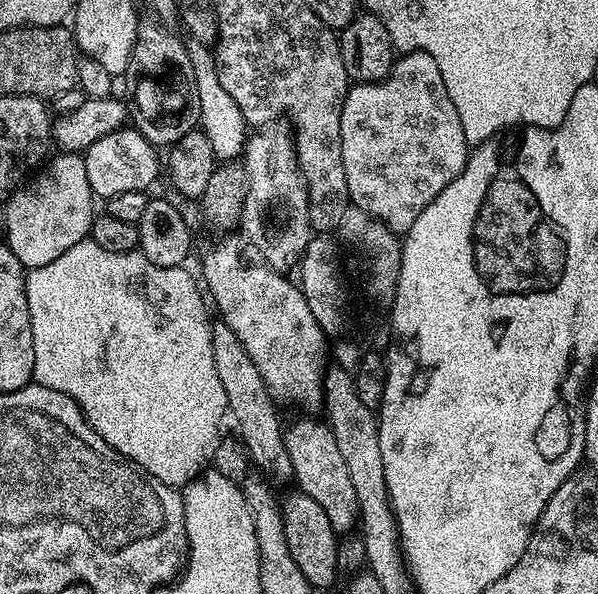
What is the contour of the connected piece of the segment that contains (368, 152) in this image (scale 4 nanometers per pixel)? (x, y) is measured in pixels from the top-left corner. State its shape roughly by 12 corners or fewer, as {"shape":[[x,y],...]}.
{"shape":[[436,59],[347,88],[351,206],[406,234],[468,142]]}

